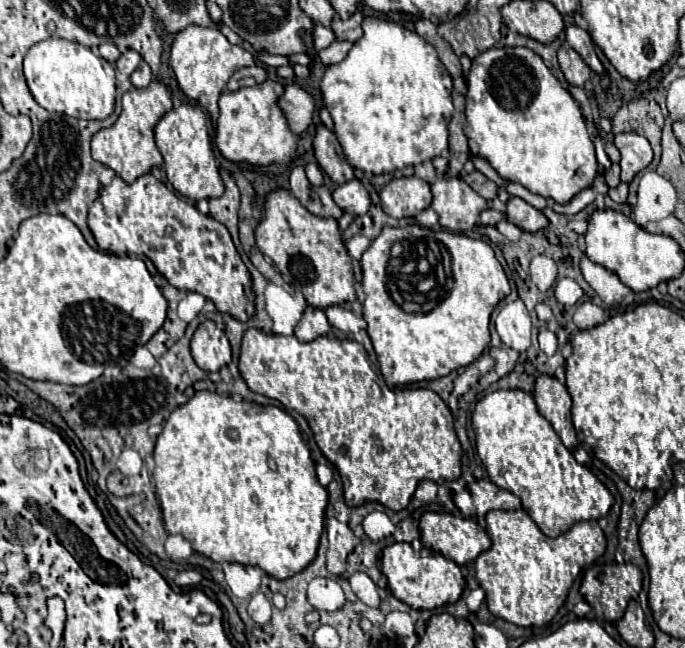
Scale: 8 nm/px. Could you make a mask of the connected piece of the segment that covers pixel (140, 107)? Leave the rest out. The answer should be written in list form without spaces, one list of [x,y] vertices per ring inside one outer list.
[[[151,82],[149,88],[133,88],[131,92],[123,94],[123,112],[117,122],[109,128],[99,130],[91,140],[91,152],[97,162],[115,170],[127,184],[135,182],[139,176],[151,172],[151,168],[163,164],[163,156],[155,146],[153,128],[159,118],[171,110],[171,96],[163,82]]]

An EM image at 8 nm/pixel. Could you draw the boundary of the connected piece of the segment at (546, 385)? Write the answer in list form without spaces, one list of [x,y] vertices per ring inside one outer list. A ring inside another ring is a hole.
[[[541,374],[535,382],[533,398],[541,416],[545,416],[555,432],[559,434],[561,442],[571,450],[577,446],[577,434],[571,422],[571,396],[555,376]]]

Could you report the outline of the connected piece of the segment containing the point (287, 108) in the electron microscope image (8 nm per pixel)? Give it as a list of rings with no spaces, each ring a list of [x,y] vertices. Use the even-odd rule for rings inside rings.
[[[286,86],[279,100],[279,106],[285,112],[289,126],[295,134],[303,134],[313,124],[315,98],[300,86]]]

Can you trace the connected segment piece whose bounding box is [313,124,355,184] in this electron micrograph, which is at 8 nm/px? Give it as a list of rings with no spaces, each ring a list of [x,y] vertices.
[[[323,124],[317,126],[313,148],[315,148],[315,156],[317,156],[321,170],[335,184],[345,184],[349,178],[355,178],[351,164],[343,156],[343,150],[341,150],[337,136],[331,130],[327,130]]]

